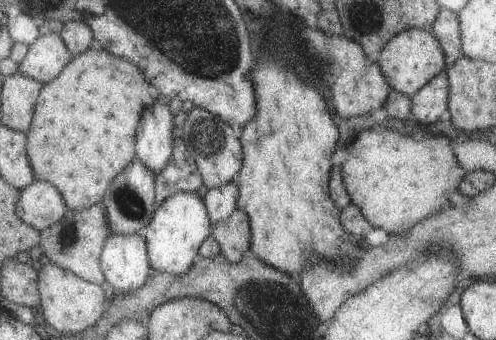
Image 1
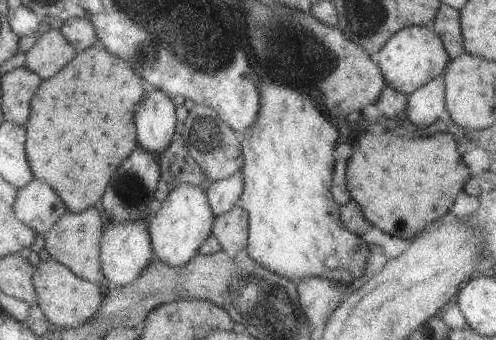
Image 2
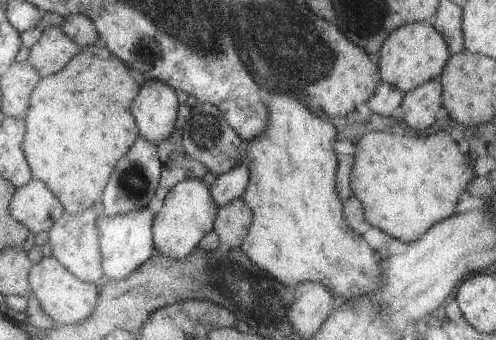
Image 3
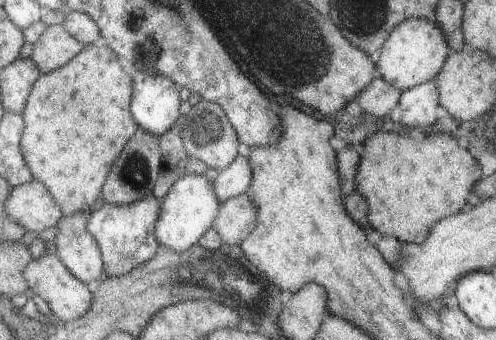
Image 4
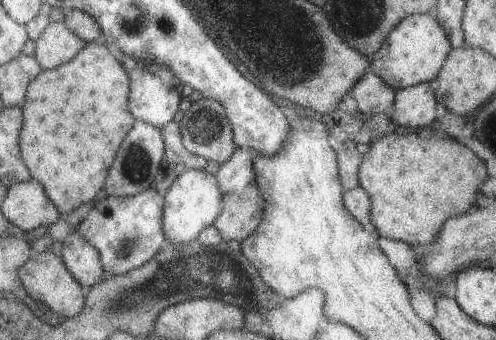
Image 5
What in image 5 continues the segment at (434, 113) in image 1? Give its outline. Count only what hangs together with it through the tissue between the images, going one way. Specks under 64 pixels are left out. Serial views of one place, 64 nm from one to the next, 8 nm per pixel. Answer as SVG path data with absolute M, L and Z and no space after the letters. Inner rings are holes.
M429 82L423 84L415 84L411 88L403 88L395 92L395 100L391 106L391 114L389 120L393 126L401 126L401 128L423 128L423 126L435 126L437 120L435 118L435 92L429 86Z

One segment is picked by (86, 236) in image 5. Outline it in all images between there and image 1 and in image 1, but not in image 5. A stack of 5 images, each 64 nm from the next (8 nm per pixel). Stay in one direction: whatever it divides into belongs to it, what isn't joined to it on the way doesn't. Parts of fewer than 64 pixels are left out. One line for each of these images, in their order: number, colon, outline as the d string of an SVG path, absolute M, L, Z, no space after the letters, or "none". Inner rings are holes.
1: M109 232L99 264L105 276L105 286L111 294L127 294L141 288L151 272L145 238L139 234L113 236Z
2: M145 220L135 222L105 222L101 230L101 272L105 276L105 286L127 286L135 284L143 272L143 268L151 262L151 238L149 226Z
3: M149 206L131 210L117 216L105 216L103 212L97 216L95 228L99 236L99 252L101 252L101 268L105 280L125 280L131 272L135 272L141 264L145 264L153 254L153 234L151 226L155 220L155 212L149 210Z
4: M145 196L133 204L113 206L113 204L97 204L93 212L87 216L87 232L93 236L97 250L101 254L103 278L117 278L133 272L139 264L151 260L157 252L159 244L153 238L153 226L159 216L159 202L153 196Z

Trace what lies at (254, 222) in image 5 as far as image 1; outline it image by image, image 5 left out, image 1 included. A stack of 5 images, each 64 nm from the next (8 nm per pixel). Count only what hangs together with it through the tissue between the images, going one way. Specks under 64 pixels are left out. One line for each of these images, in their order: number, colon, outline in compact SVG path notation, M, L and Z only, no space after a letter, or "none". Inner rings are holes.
1: M237 208L229 218L211 226L211 238L215 238L229 264L239 262L243 256L249 256L249 216Z
2: M241 206L229 208L229 212L219 214L213 222L211 234L217 238L221 250L235 258L247 244L247 230L249 230L249 216Z
3: M241 198L233 200L227 206L221 206L213 222L213 232L219 238L219 244L231 250L239 248L249 232L251 220L253 220L253 214Z
4: M247 192L225 200L211 224L211 230L219 236L221 244L239 246L253 226L257 224L257 208L249 200Z

